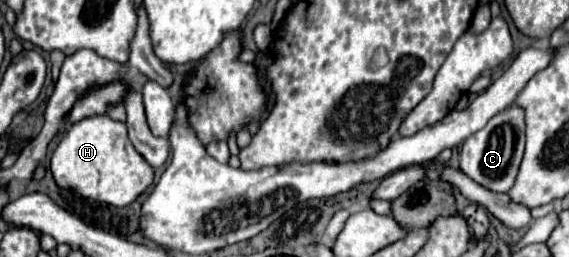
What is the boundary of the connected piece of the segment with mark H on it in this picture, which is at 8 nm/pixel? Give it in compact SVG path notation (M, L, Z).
M106 114L88 116L74 122L56 146L50 170L60 188L74 190L82 198L124 208L132 204L154 182L154 168L136 152L126 134L126 124Z

